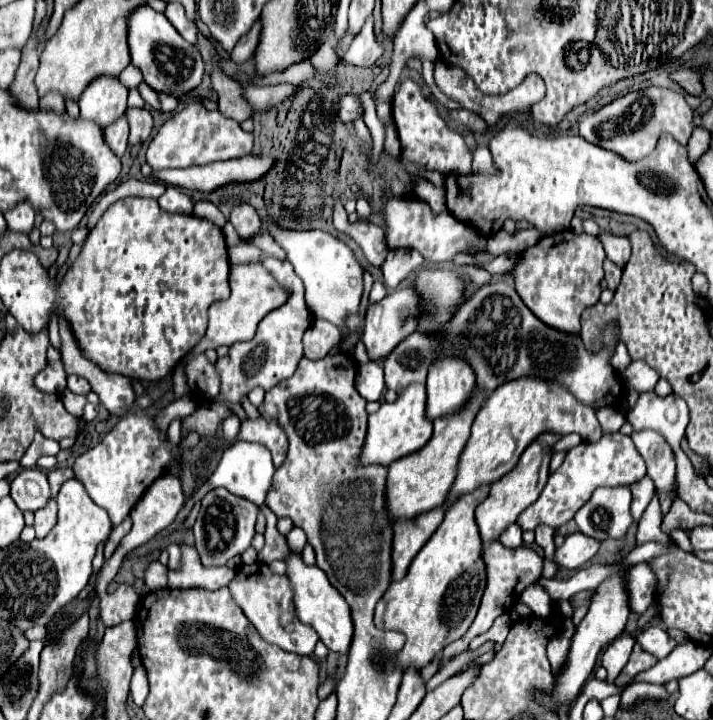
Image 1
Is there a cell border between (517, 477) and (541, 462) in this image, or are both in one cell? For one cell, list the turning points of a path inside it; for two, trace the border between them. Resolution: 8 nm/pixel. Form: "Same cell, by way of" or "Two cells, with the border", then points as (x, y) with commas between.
Same cell, by way of (540, 462)

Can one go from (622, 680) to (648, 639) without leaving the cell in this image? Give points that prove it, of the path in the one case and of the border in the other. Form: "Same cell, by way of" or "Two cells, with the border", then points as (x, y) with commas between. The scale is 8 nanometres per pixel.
Two cells, with the border (636, 643), (639, 643), (639, 645), (641, 645), (641, 647), (645, 651), (648, 651), (649, 653), (651, 653), (651, 655), (654, 655), (658, 660)

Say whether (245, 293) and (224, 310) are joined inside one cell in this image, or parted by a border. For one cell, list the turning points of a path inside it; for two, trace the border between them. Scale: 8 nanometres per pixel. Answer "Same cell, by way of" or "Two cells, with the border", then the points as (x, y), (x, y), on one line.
Same cell, by way of (236, 298)

